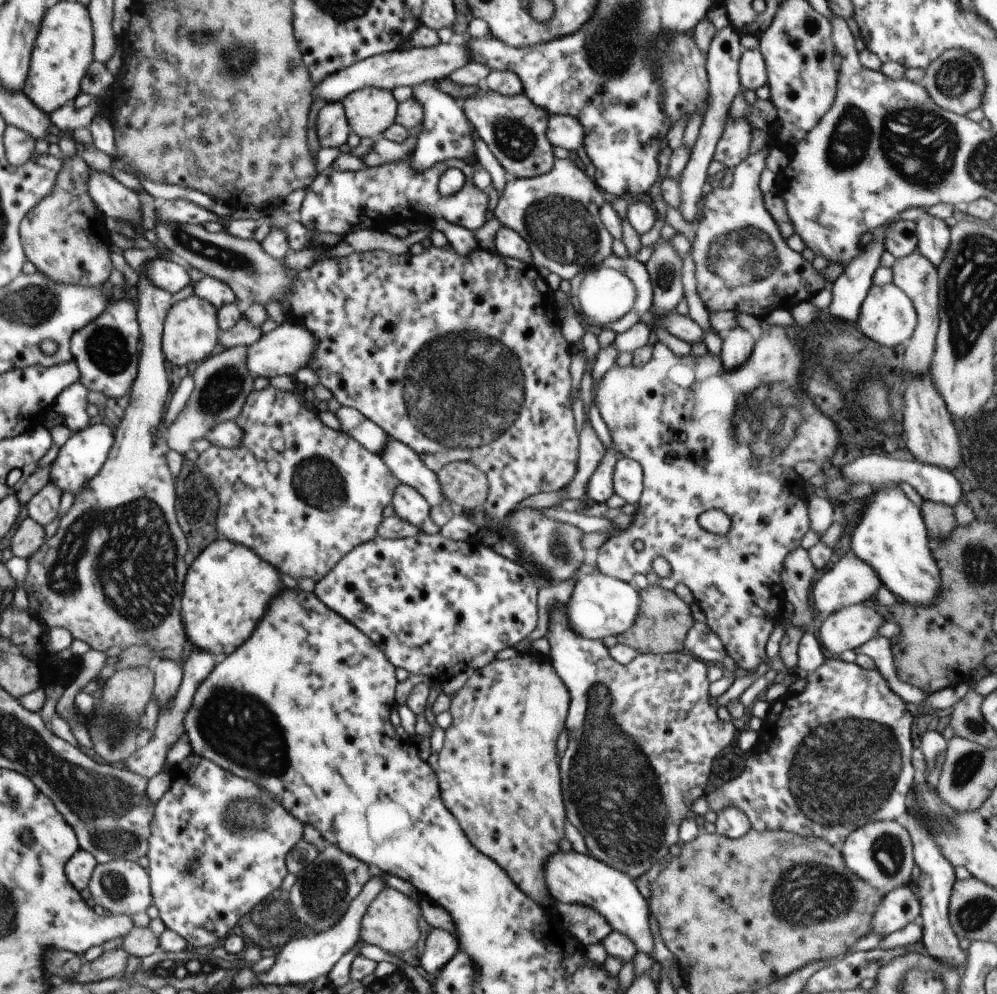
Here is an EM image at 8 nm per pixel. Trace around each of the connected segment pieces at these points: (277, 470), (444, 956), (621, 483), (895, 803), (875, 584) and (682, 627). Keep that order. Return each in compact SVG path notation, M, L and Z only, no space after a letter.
M272 385L264 390L254 390L248 395L247 402L244 403L243 412L236 420L238 426L242 428L242 442L238 448L220 448L219 445L212 444L207 450L199 454L196 464L202 472L202 476L210 480L214 486L216 496L218 496L218 510L216 518L216 532L218 539L228 539L236 544L243 544L246 548L251 548L264 562L268 562L277 568L282 574L292 576L294 580L312 578L314 582L319 582L356 546L374 540L378 536L378 527L382 522L382 512L388 504L392 504L394 488L398 486L399 480L390 472L387 464L384 464L380 455L366 450L360 442L356 442L347 433L329 428L319 418L315 408L315 401L310 393L300 385L293 391L281 390Z
M432 928L420 959L421 966L428 974L437 974L458 951L458 939L454 934L442 928Z
M619 455L615 464L614 492L628 504L637 503L644 490L644 472L642 466L631 458Z
M825 659L825 661L813 673L807 673L806 688L802 692L788 691L784 696L766 706L762 715L762 727L757 730L759 734L756 746L750 750L746 758L744 770L738 778L724 782L714 782L705 796L709 808L718 812L728 806L740 808L748 815L753 829L762 831L786 831L802 837L818 837L832 844L834 848L841 849L848 834L869 822L896 821L907 812L907 803L911 791L914 788L914 766L911 754L914 748L910 726L914 720L913 714L906 707L900 696L894 694L886 679L878 672L878 669L866 670L858 664L844 662L842 659Z
M845 554L832 568L828 567L820 580L815 583L811 597L814 600L814 608L824 617L847 606L871 603L876 598L879 588L882 587L880 576L864 560L860 560L856 555L846 556Z
M651 581L648 589L640 591L640 612L634 626L618 635L618 642L631 646L640 654L666 654L682 651L688 631L694 626L691 606L680 599L674 591L662 588Z

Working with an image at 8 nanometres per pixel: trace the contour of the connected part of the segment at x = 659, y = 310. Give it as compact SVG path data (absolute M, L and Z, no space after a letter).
M660 237L650 259L645 263L654 288L654 302L651 308L656 312L658 320L674 312L678 303L684 298L683 264L682 256L676 254L676 246L672 246L670 240Z

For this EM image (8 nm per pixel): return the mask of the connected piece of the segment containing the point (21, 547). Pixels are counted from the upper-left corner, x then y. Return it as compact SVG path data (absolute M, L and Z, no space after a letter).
M27 517L20 522L9 547L17 557L29 558L44 544L45 536L44 526Z

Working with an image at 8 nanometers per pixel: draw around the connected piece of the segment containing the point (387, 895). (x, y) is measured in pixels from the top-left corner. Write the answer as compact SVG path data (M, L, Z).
M386 887L370 902L366 914L362 917L360 928L360 940L366 944L377 946L391 955L406 952L416 946L420 940L420 926L418 920L421 917L419 903L412 902L406 894L398 892L395 888Z

